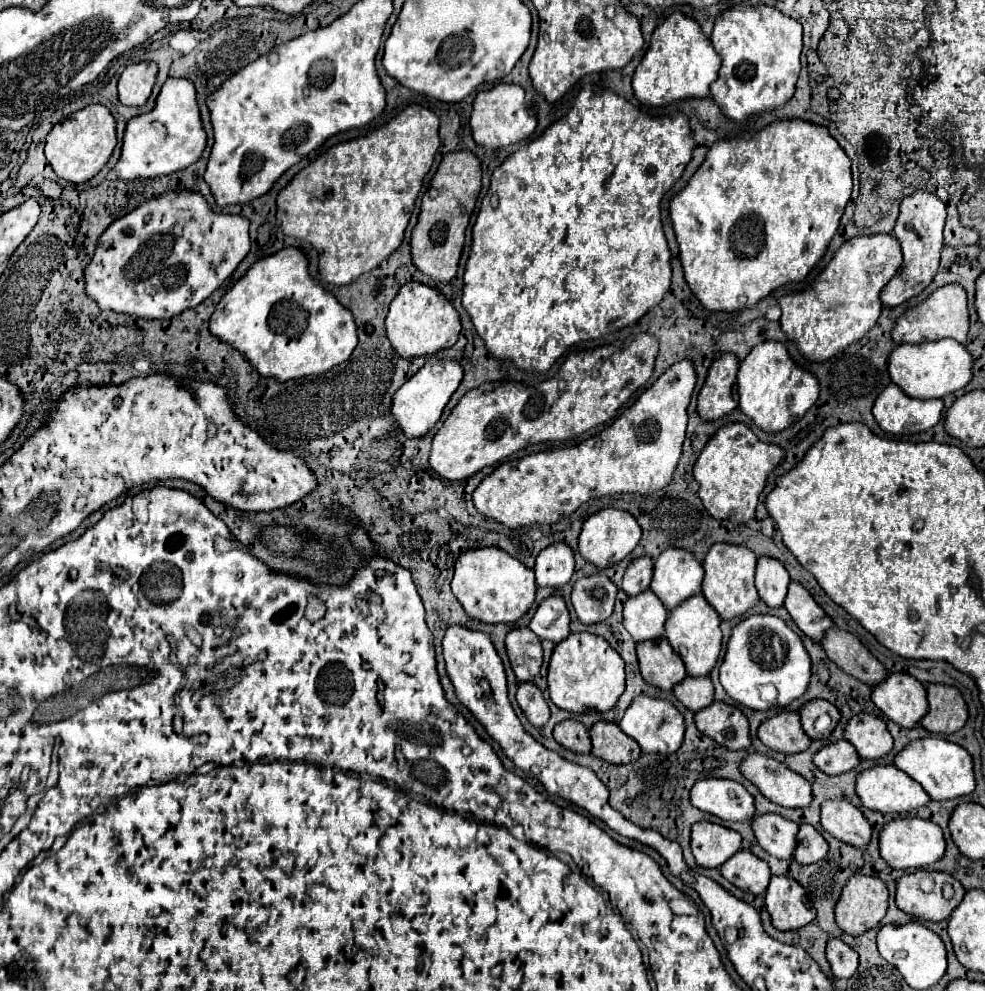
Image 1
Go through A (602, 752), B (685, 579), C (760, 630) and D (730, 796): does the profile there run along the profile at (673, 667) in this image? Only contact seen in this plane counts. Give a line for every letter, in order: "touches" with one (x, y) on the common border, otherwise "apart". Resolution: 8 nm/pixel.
A: apart
B: apart
C: apart
D: apart

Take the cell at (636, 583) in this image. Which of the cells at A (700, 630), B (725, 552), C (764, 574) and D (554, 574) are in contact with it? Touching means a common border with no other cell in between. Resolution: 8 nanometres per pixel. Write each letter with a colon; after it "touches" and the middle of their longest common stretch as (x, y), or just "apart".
A: apart
B: apart
C: apart
D: apart

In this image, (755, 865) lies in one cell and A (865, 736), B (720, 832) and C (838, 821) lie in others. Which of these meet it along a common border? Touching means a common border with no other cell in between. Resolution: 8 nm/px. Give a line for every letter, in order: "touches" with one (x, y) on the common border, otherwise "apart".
A: apart
B: touches (729, 857)
C: apart

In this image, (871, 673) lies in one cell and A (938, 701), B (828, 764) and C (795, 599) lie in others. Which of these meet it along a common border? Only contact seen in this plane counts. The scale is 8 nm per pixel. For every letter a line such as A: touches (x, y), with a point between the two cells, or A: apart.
A: apart
B: apart
C: touches (826, 633)

